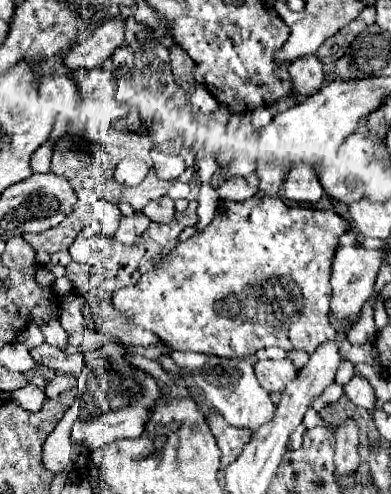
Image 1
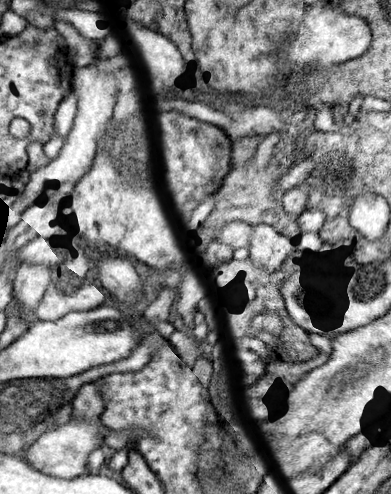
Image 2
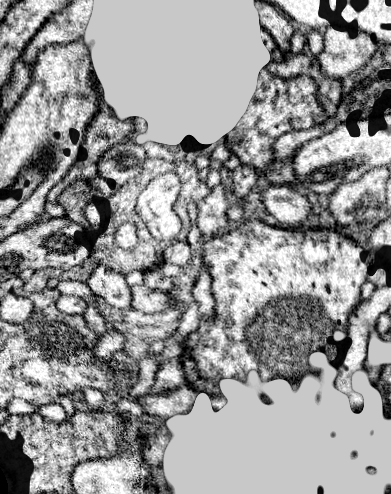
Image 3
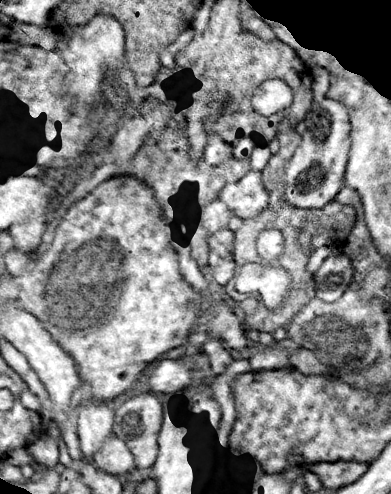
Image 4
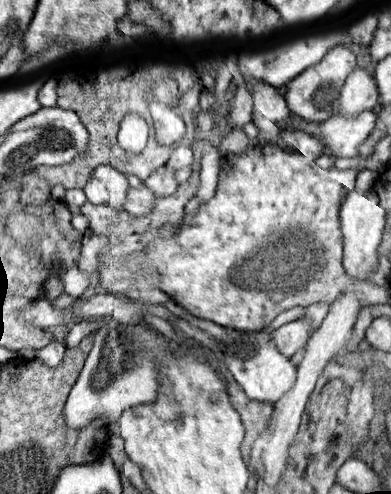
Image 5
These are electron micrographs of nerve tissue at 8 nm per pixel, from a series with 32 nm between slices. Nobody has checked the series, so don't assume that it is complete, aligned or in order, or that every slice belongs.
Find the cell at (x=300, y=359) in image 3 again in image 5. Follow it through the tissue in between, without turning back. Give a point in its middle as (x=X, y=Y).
(x=274, y=237)

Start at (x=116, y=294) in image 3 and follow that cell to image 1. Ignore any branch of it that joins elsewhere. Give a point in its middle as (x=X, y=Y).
(x=99, y=216)

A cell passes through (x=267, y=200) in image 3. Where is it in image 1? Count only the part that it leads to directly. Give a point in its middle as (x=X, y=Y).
(x=301, y=186)

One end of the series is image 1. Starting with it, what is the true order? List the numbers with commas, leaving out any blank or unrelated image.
1, 5, 4, 2, 3

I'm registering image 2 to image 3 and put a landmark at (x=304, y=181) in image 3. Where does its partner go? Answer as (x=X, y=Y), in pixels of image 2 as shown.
(x=122, y=323)

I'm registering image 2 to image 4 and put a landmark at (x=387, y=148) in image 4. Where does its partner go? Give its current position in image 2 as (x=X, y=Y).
(x=390, y=355)

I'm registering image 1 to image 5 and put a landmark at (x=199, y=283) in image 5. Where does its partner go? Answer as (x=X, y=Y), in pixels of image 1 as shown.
(x=187, y=317)

